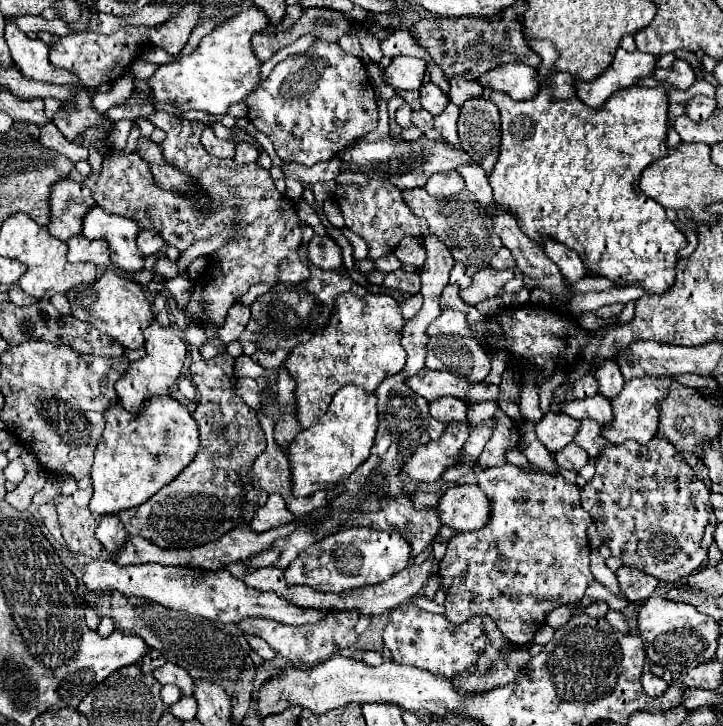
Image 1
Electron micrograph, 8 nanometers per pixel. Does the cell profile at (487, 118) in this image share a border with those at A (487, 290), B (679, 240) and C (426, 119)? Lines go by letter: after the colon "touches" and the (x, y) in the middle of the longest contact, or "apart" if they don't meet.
A: apart
B: touches (499, 127)
C: apart

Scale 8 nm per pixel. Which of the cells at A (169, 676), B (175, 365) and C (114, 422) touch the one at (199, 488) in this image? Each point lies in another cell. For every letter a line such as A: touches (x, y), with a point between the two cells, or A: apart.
A: apart
B: touches (183, 337)
C: touches (178, 474)

